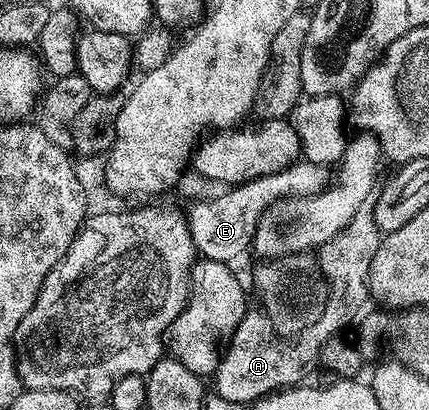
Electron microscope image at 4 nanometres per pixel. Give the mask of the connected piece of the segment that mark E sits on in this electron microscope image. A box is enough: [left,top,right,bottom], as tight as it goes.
[186,160,331,263]

